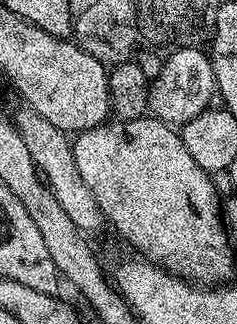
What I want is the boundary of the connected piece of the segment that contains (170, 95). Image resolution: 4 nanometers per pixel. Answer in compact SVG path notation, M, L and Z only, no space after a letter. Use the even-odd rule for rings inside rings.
M200 47L178 48L164 57L157 76L152 77L148 85L148 111L156 119L170 126L180 126L191 122L195 114L210 107L212 98L217 92L217 79L213 61L208 51Z

